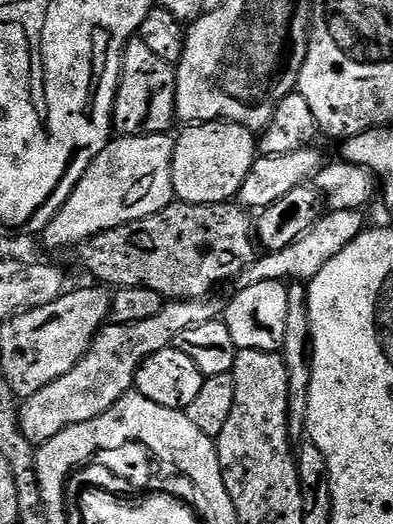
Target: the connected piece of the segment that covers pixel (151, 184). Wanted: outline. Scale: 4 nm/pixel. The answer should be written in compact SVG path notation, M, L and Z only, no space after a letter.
M171 133L116 136L94 159L86 176L78 180L70 200L50 220L44 229L42 241L52 250L63 246L75 248L88 238L118 228L127 222L142 220L154 212L162 212L172 201L172 147Z

